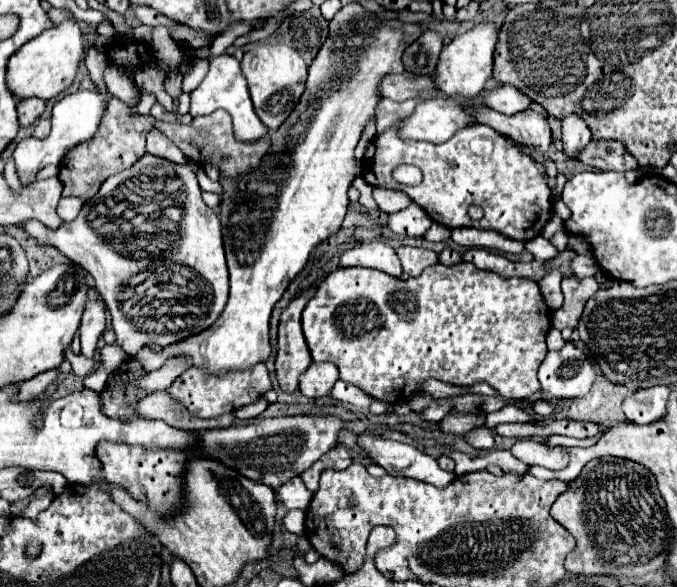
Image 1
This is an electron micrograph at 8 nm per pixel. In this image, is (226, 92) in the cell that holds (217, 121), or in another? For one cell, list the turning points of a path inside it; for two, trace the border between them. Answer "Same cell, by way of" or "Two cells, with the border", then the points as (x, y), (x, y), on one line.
Two cells, with the border (193, 117), (212, 114), (212, 112), (222, 109), (232, 117), (233, 129), (238, 140), (254, 141), (269, 135)

